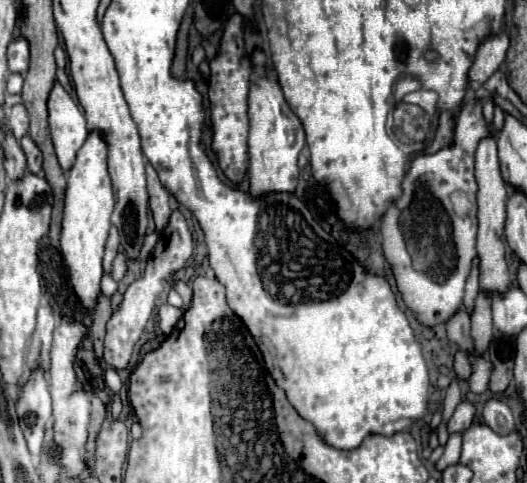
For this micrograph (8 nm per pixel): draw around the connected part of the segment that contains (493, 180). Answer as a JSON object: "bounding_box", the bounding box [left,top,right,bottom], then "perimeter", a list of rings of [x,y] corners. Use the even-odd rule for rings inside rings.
{"bounding_box":[475,136,509,296],"perimeter":[[[487,136],[479,142],[477,158],[475,158],[475,178],[479,184],[477,192],[477,256],[479,256],[479,288],[485,288],[489,296],[501,294],[509,290],[509,270],[505,260],[505,244],[503,244],[503,228],[505,228],[505,204],[507,204],[507,186],[499,172],[499,156],[497,156],[497,140]]]}

